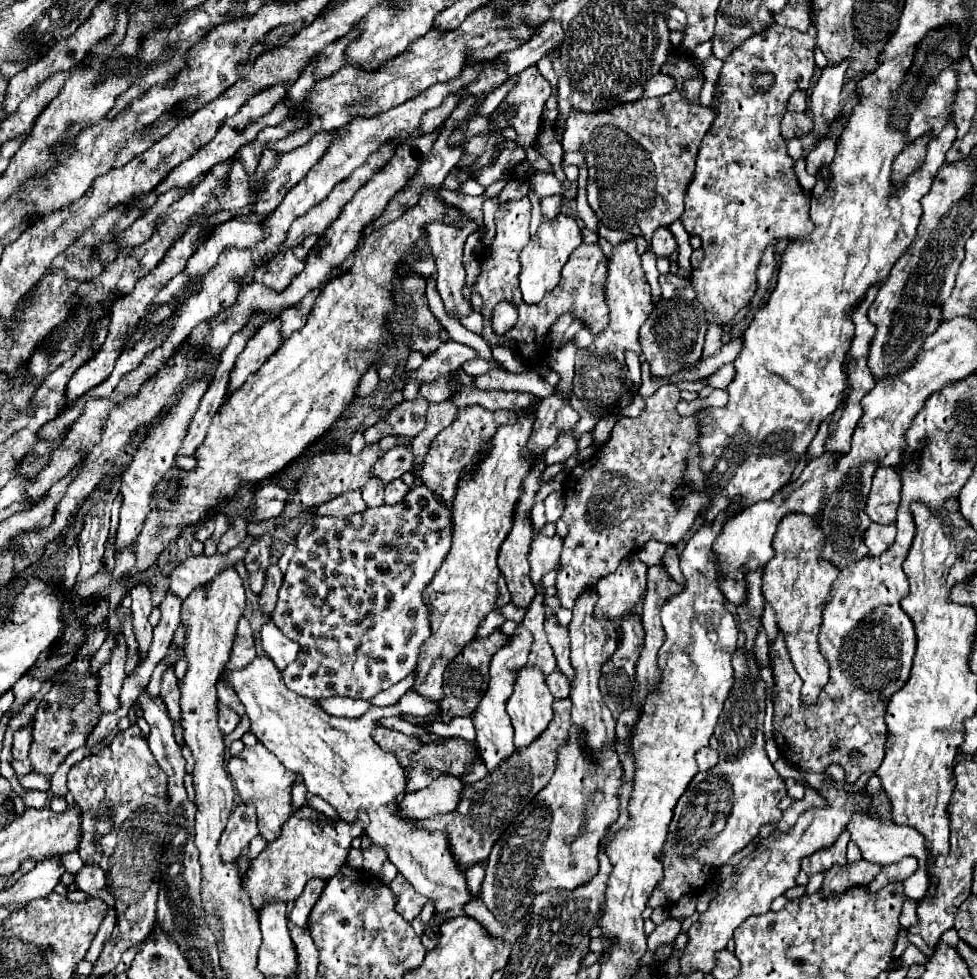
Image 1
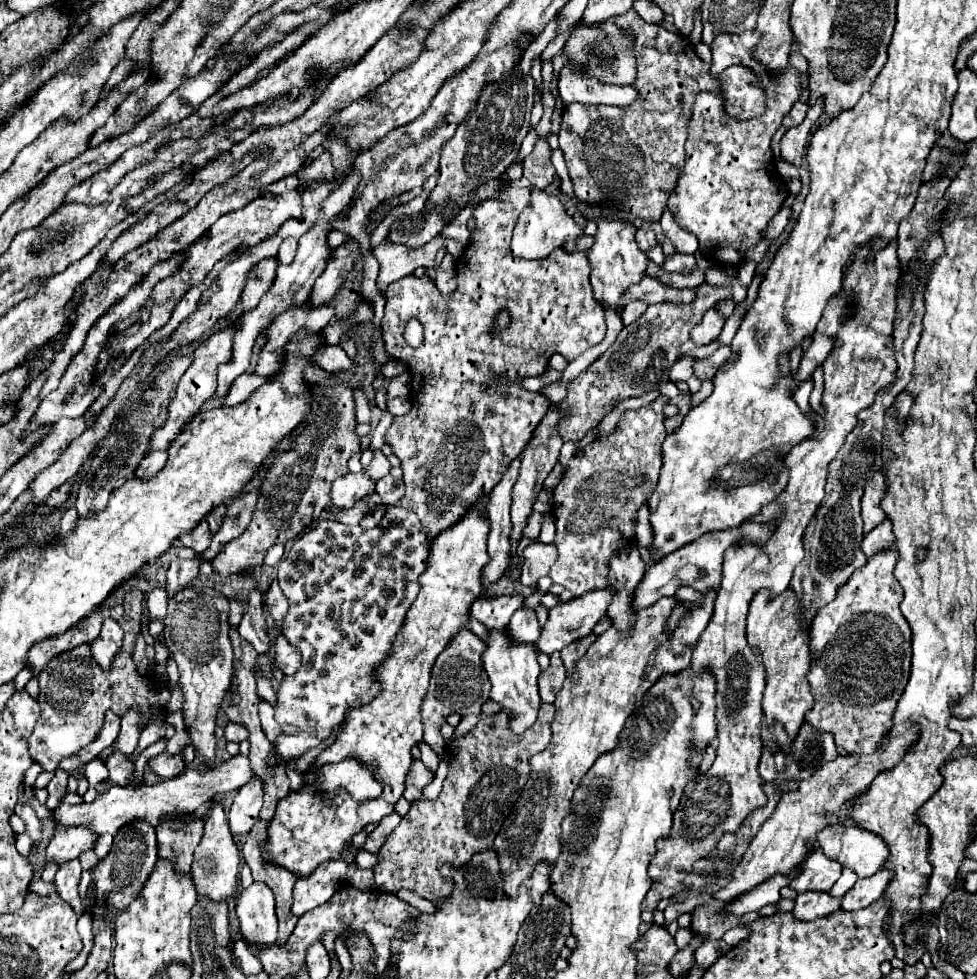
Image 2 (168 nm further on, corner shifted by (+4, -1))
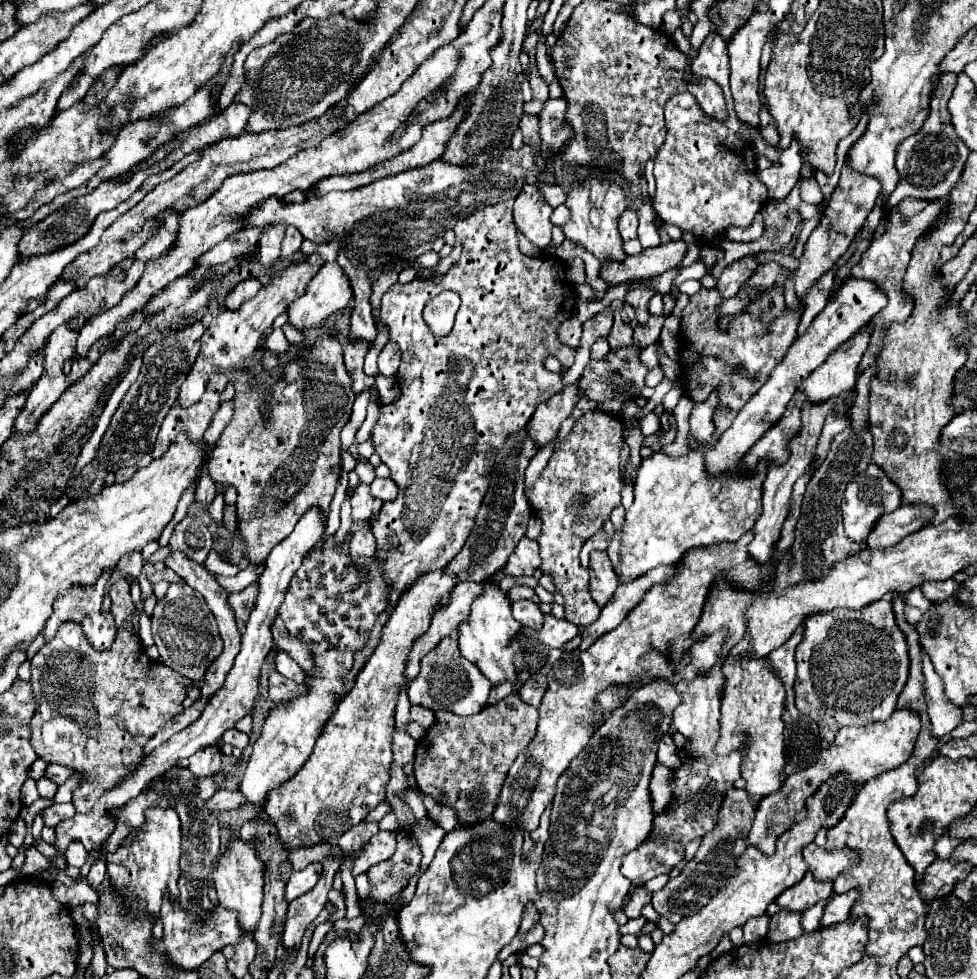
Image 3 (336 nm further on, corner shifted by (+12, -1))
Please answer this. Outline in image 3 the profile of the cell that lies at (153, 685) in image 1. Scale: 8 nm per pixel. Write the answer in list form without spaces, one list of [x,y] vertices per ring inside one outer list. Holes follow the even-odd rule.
[[[75,773],[73,779],[69,779],[69,781],[65,781],[63,785],[59,785],[57,795],[53,797],[53,803],[71,803],[71,793],[73,793],[73,789],[79,787],[79,785],[81,785],[81,775]]]

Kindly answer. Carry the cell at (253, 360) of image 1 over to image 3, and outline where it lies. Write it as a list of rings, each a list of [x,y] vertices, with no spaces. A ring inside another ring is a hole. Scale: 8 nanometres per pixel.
[[[325,263],[307,293],[289,305],[289,323],[293,323],[295,329],[311,329],[337,309],[347,307],[351,297],[353,289],[339,263]]]

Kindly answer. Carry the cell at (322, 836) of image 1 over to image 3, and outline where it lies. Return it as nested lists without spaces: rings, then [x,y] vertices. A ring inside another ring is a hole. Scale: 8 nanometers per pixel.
[[[437,569],[425,573],[401,595],[399,605],[383,627],[375,653],[357,675],[351,693],[337,705],[329,725],[325,725],[325,733],[317,739],[309,761],[301,767],[301,773],[295,773],[267,795],[265,813],[273,819],[279,839],[287,849],[335,841],[343,831],[363,821],[367,813],[385,799],[385,783],[389,781],[389,765],[393,759],[391,735],[395,725],[395,703],[399,689],[405,687],[405,661],[413,641],[429,627],[439,599],[447,597],[455,585],[457,581],[453,575],[445,575]],[[319,823],[321,831],[329,831],[325,837],[319,835]]]

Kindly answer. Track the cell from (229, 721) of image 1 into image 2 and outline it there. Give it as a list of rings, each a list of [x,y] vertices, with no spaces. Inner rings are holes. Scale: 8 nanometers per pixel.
[[[227,723],[225,725],[225,739],[227,741],[237,741],[237,743],[241,743],[243,739],[247,739],[247,729],[245,727],[239,727],[239,725],[235,725],[235,723]]]

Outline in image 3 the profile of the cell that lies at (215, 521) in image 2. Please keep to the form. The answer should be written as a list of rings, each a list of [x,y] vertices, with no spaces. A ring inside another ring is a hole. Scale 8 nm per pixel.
[[[203,469],[201,475],[199,475],[199,483],[197,483],[197,491],[195,491],[195,501],[201,503],[203,509],[209,509],[213,499],[215,499],[215,483],[209,477],[209,471]]]

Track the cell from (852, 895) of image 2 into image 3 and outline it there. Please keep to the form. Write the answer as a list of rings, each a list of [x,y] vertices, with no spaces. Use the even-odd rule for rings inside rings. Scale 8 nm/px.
[[[859,891],[833,895],[823,909],[823,917],[821,917],[819,927],[829,927],[829,925],[837,925],[837,923],[845,921],[849,917],[849,911],[851,911],[857,895],[859,895]]]

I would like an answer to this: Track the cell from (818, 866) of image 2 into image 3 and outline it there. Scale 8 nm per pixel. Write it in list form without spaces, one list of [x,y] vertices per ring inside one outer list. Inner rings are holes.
[[[807,873],[801,883],[793,885],[785,893],[781,893],[775,899],[775,903],[781,909],[793,911],[793,913],[803,913],[805,909],[813,907],[815,903],[827,899],[831,895],[831,889],[833,889],[833,883],[829,883],[829,881],[823,881],[823,883],[815,881],[811,877],[811,873]]]

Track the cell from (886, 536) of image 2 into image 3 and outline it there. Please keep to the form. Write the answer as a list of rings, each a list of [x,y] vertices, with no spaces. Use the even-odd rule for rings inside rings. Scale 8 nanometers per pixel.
[[[901,505],[893,513],[883,515],[871,531],[867,545],[871,549],[885,549],[899,543],[903,537],[923,529],[933,519],[933,507],[927,505]]]

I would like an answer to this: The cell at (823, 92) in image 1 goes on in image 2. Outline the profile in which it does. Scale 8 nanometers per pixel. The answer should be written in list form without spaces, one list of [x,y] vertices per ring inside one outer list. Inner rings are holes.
[[[817,101],[815,105],[809,105],[807,115],[805,115],[801,125],[787,129],[787,133],[781,139],[781,157],[785,161],[789,161],[789,163],[793,163],[797,167],[801,165],[803,155],[805,155],[805,151],[809,147],[809,137],[813,135],[821,113],[823,113],[823,101]]]

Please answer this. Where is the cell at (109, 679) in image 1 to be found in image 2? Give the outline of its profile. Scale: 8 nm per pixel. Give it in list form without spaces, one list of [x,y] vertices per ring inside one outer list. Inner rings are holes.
[[[111,617],[105,619],[99,637],[91,643],[93,659],[101,665],[103,673],[109,673],[109,669],[113,665],[113,659],[121,649],[121,641],[123,641],[123,629]]]

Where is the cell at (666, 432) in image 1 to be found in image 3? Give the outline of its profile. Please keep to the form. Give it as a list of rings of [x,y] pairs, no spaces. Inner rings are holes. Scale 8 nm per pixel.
[[[599,409],[587,411],[559,443],[547,467],[527,491],[531,509],[543,521],[543,531],[537,537],[543,559],[541,569],[551,573],[555,587],[565,597],[565,619],[577,627],[587,627],[601,611],[589,593],[589,571],[581,567],[579,551],[583,543],[603,527],[611,509],[621,505],[623,483],[619,475],[619,453],[623,441],[623,423],[619,419]]]

